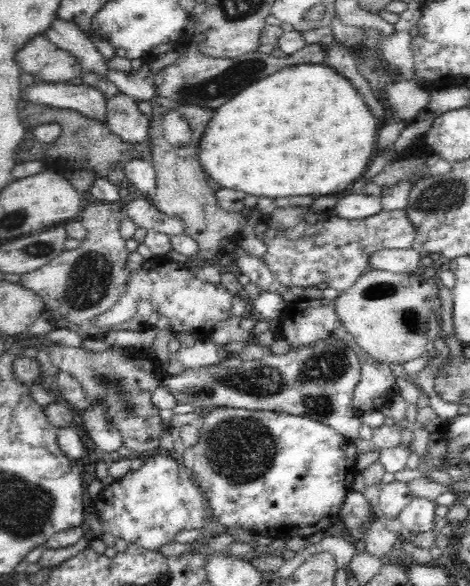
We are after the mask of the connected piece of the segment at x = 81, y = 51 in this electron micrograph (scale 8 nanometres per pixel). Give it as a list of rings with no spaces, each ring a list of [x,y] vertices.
[[[57,17],[53,21],[53,25],[51,25],[51,29],[45,31],[43,35],[51,43],[55,43],[59,49],[71,51],[77,57],[77,61],[79,61],[79,65],[81,65],[81,69],[83,69],[85,75],[87,73],[99,73],[99,75],[107,77],[107,73],[109,73],[107,63],[109,61],[97,51],[97,47],[91,41],[91,37],[85,35],[79,29],[79,25],[67,23],[67,21],[63,21],[63,19]]]

